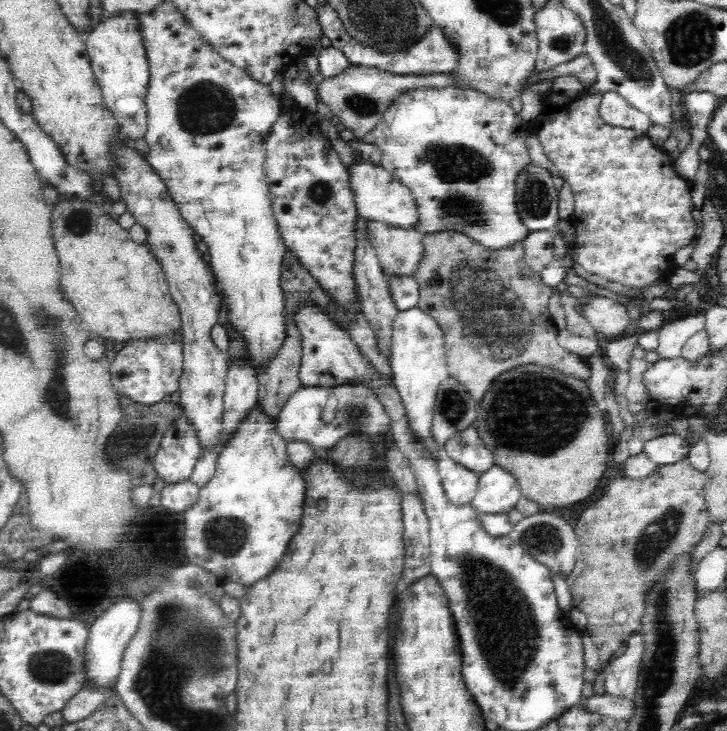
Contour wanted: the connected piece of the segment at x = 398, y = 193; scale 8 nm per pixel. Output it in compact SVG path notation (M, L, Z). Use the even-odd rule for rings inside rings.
M362 158L358 162L352 161L347 169L349 185L354 193L355 205L361 220L386 222L405 230L414 228L418 218L414 197L401 182L393 179L383 166Z

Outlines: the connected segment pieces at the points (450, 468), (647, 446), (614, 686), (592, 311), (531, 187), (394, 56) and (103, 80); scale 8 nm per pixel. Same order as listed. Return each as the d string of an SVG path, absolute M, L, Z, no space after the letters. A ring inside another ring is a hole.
M441 455L438 460L438 474L449 504L464 506L472 502L477 492L479 474Z
M674 434L643 440L643 451L659 467L680 462L688 456L689 448L686 439Z
M633 634L626 641L626 650L604 670L606 693L632 700L636 692L639 664L643 653L641 634Z
M586 298L581 300L584 317L590 321L598 335L623 336L634 330L637 321L630 318L630 312L623 303L612 298Z
M533 163L518 174L520 219L531 232L552 231L558 222L558 190L552 182L553 172Z
M329 3L318 7L317 10L320 25L324 29L324 36L328 37L333 47L341 50L346 55L352 65L372 67L395 75L450 74L456 72L458 66L460 66L460 51L456 47L456 43L435 23L425 30L419 41L412 42L404 50L384 49L380 51L376 47L364 45L362 41L350 35L338 19L337 12Z
M124 12L103 18L88 34L84 34L91 69L101 88L104 102L112 111L122 134L132 142L145 136L148 118L145 98L148 94L150 63L140 31L140 22L136 13Z

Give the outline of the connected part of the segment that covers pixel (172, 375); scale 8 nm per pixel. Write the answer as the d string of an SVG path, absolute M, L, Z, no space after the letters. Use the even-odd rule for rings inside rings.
M164 338L162 342L156 340L128 342L115 359L109 362L111 381L115 390L127 394L134 402L145 405L160 402L166 394L179 390L182 367L182 348L179 340L171 338Z

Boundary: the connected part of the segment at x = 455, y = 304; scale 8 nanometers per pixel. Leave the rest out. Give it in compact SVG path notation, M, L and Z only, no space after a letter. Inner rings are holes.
M451 231L423 236L422 255L413 272L414 281L420 287L418 307L431 316L443 332L449 376L464 385L477 404L484 400L496 378L520 364L542 365L587 384L591 375L588 358L572 354L558 343L559 330L548 311L553 288L542 281L541 273L529 269L524 256L522 245L492 252Z

